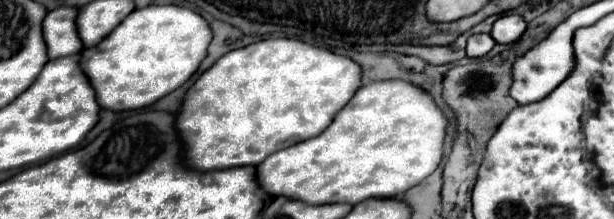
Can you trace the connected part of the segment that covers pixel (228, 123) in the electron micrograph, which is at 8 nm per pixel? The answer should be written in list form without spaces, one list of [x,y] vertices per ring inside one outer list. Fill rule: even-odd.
[[[265,38],[265,40],[259,40],[259,42],[249,44],[245,48],[227,52],[207,72],[203,72],[197,78],[197,82],[189,88],[189,92],[185,94],[185,102],[179,112],[179,132],[183,132],[183,148],[187,148],[187,164],[191,164],[191,168],[199,168],[203,172],[231,168],[231,166],[257,166],[269,154],[273,154],[285,146],[319,136],[333,122],[335,114],[343,108],[343,104],[347,104],[355,96],[355,92],[361,88],[361,74],[363,74],[361,66],[357,62],[353,62],[349,56],[341,56],[341,54],[335,54],[335,52],[323,48],[323,46],[313,46],[313,44],[295,40],[295,38]]]

